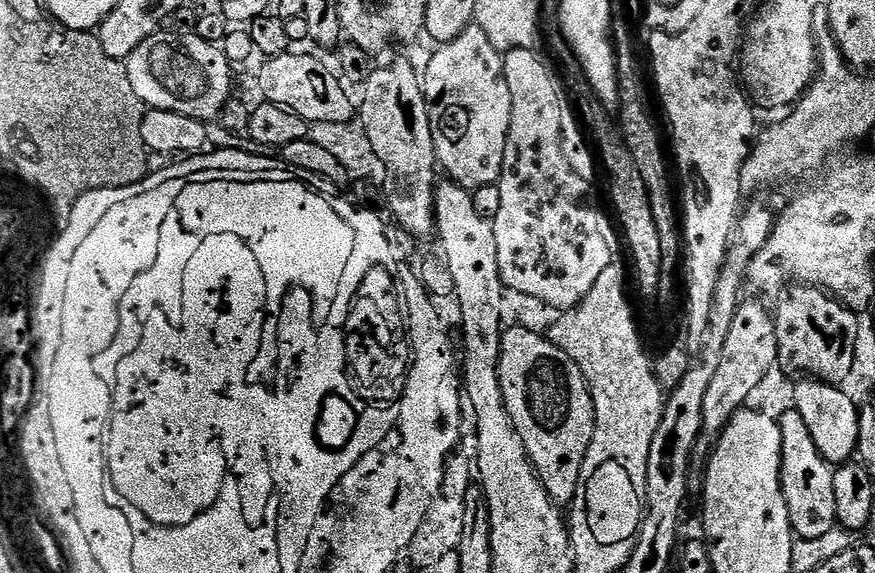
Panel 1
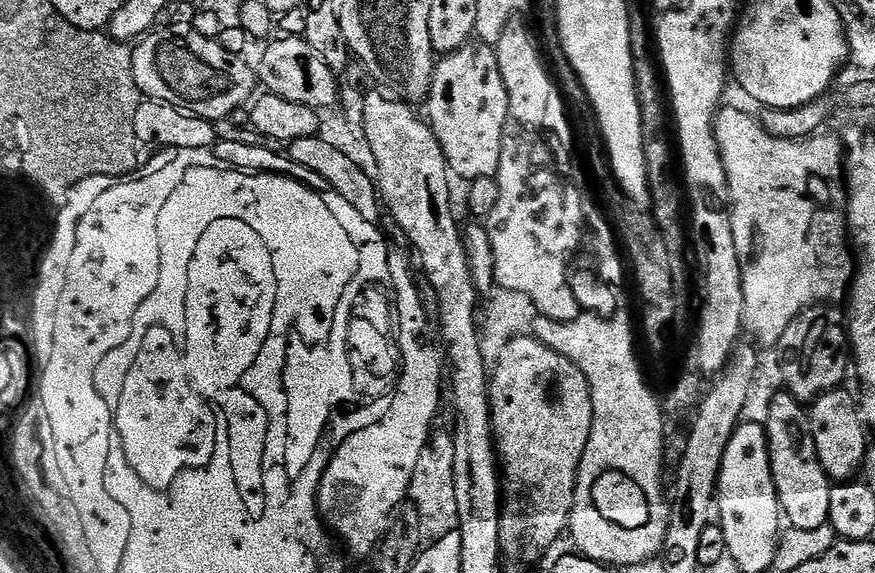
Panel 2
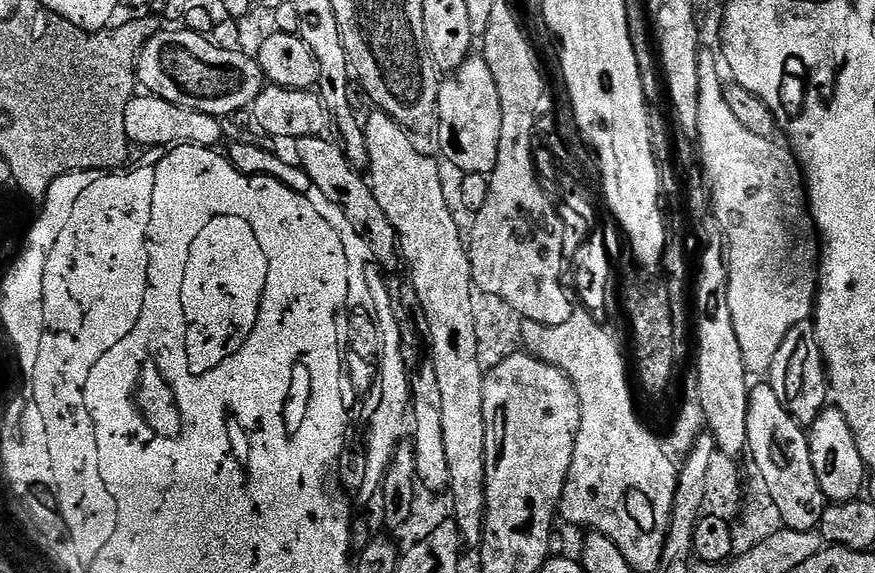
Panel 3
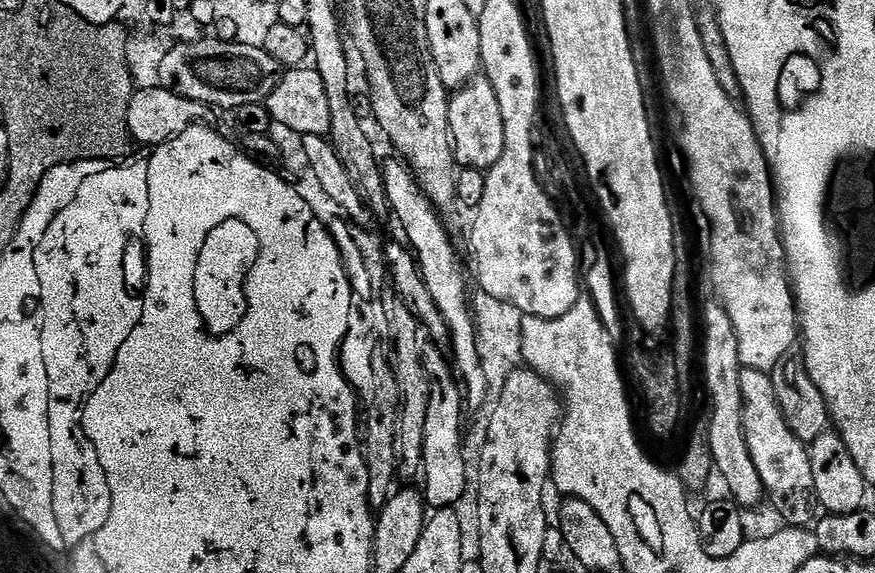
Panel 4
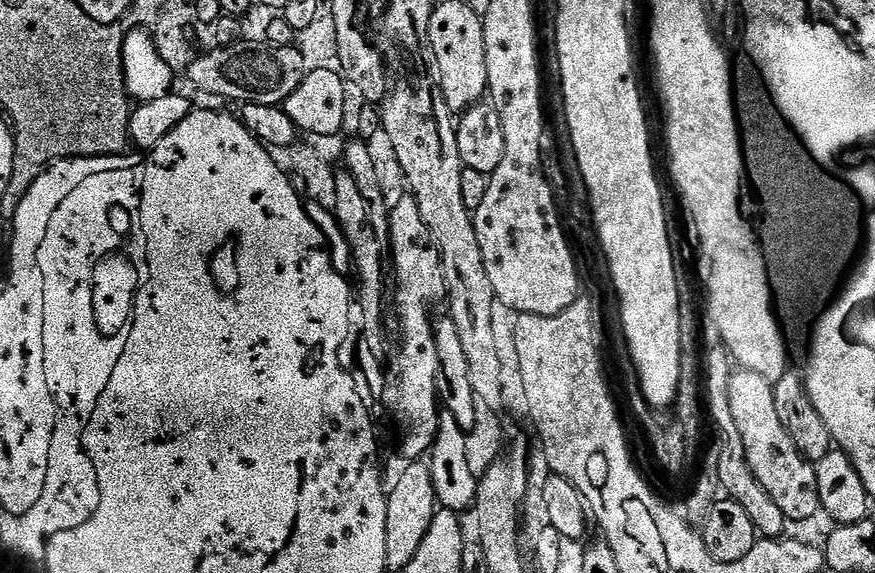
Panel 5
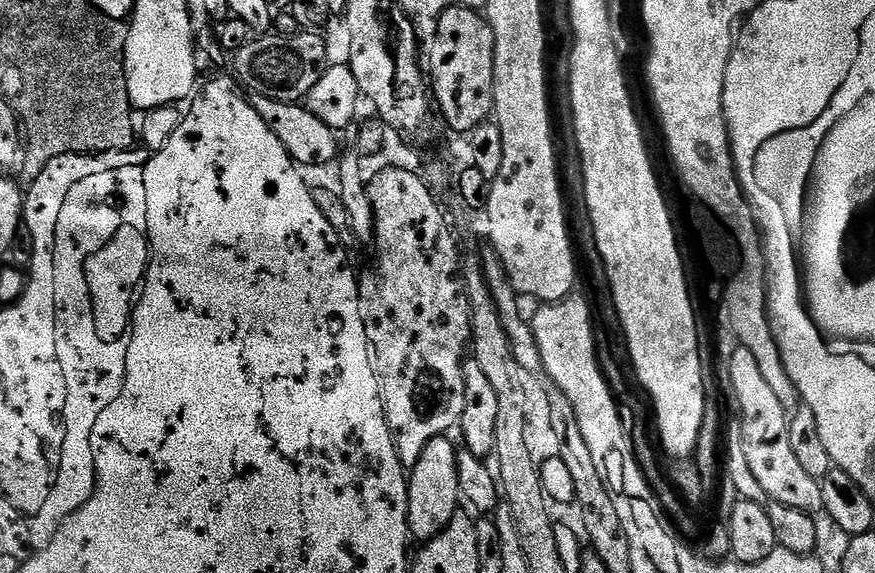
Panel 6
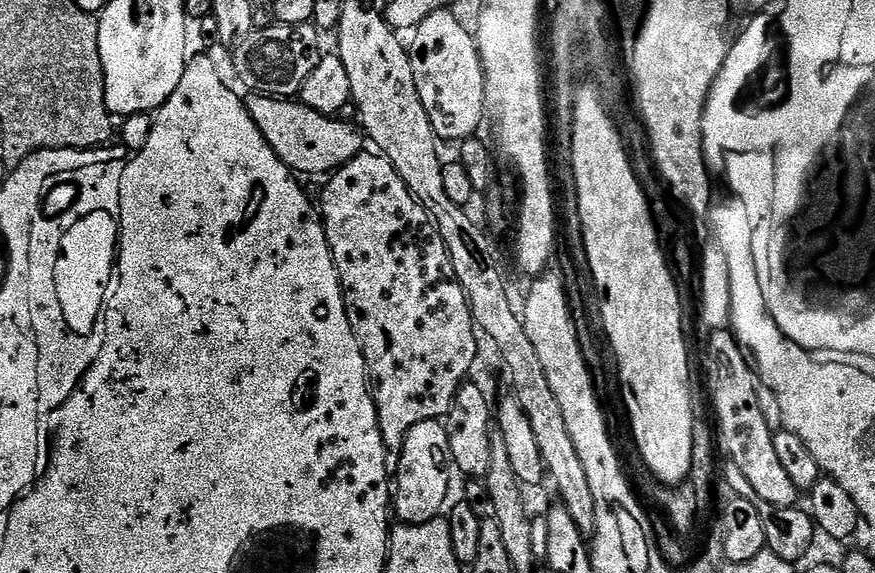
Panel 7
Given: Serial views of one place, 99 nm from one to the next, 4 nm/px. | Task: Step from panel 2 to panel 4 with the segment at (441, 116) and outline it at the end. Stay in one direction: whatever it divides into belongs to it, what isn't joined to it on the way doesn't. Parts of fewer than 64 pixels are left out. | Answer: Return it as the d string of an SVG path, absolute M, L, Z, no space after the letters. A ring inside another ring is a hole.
M480 74L473 84L449 99L449 130L452 137L452 154L461 169L478 168L491 170L502 158L504 149L504 119L498 106L496 87Z

